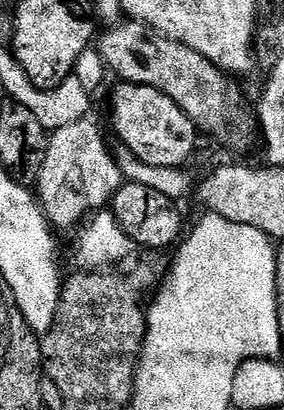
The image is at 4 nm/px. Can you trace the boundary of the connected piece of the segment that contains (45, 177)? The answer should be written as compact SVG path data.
M89 116L74 120L74 124L66 124L66 128L51 131L48 139L46 160L42 164L42 172L38 176L34 190L40 205L44 208L44 215L57 231L68 230L76 225L79 227L89 216L105 209L126 181L119 164L116 163L113 147L108 147L108 142L104 139L104 130L94 118Z

